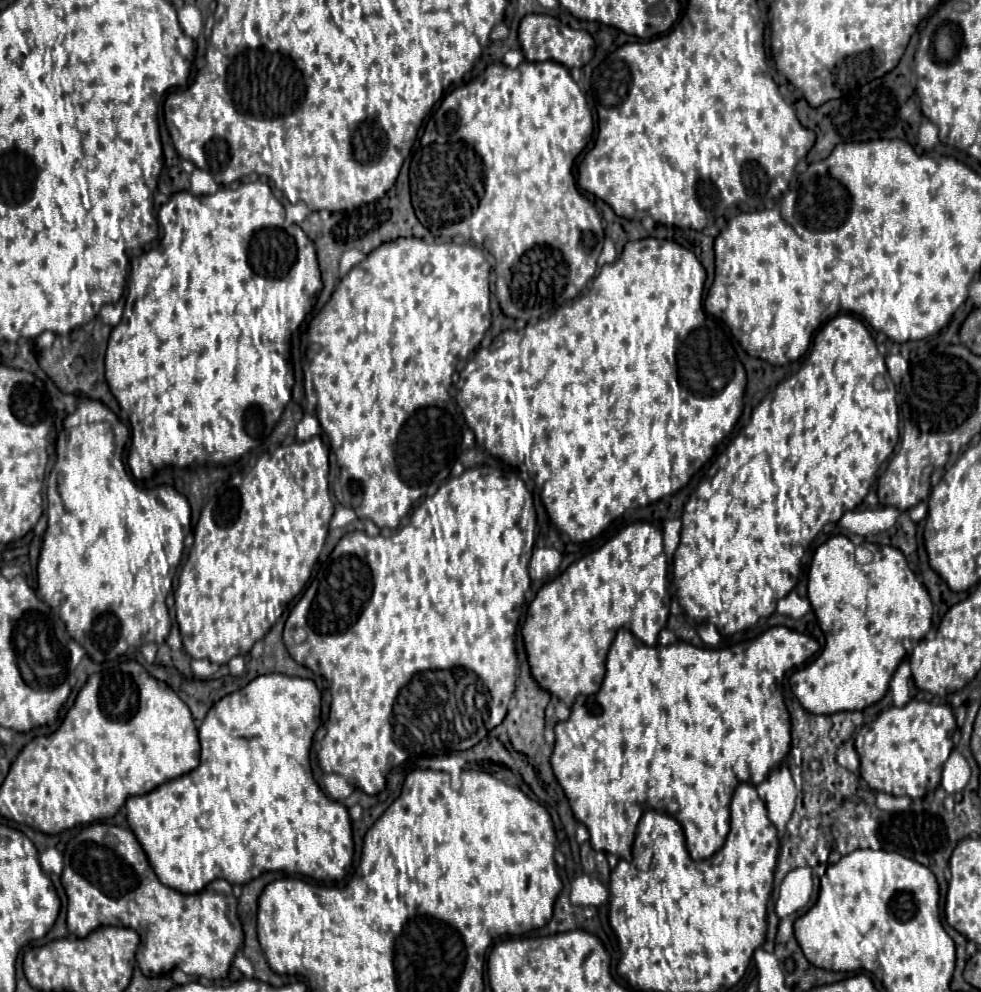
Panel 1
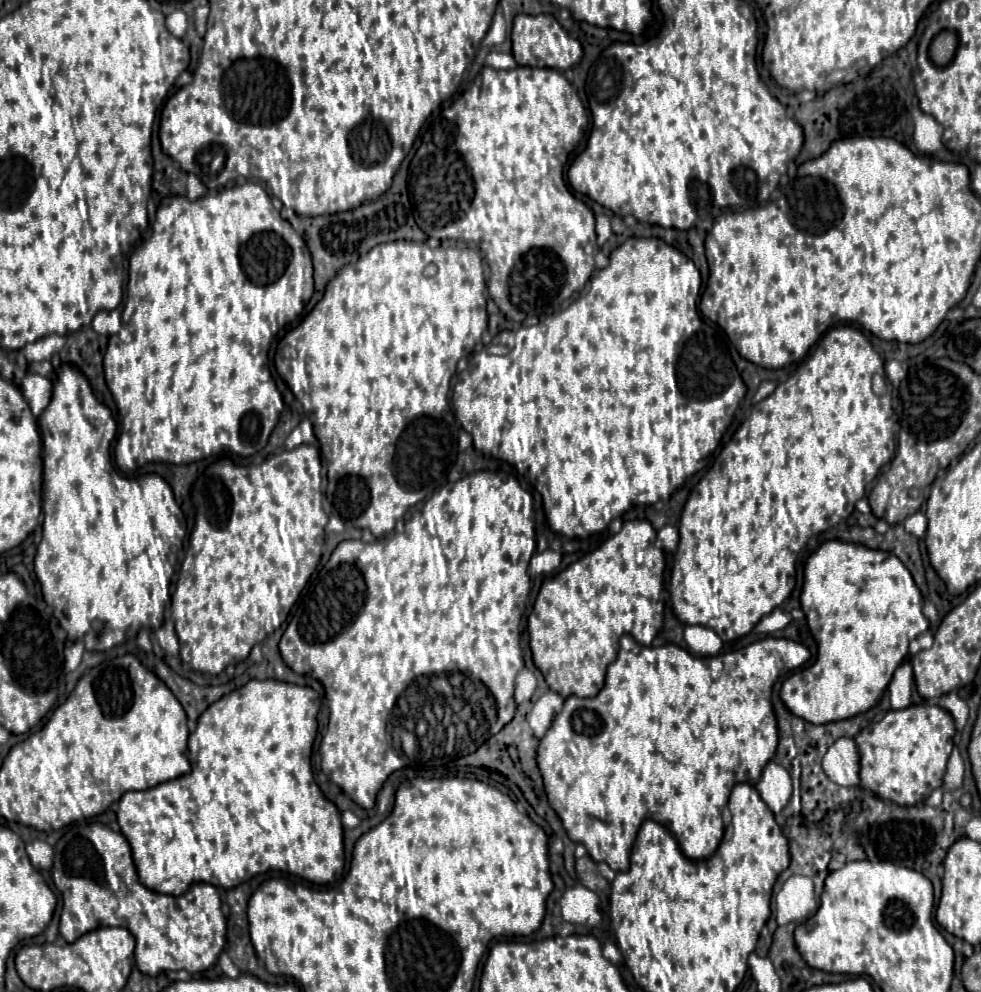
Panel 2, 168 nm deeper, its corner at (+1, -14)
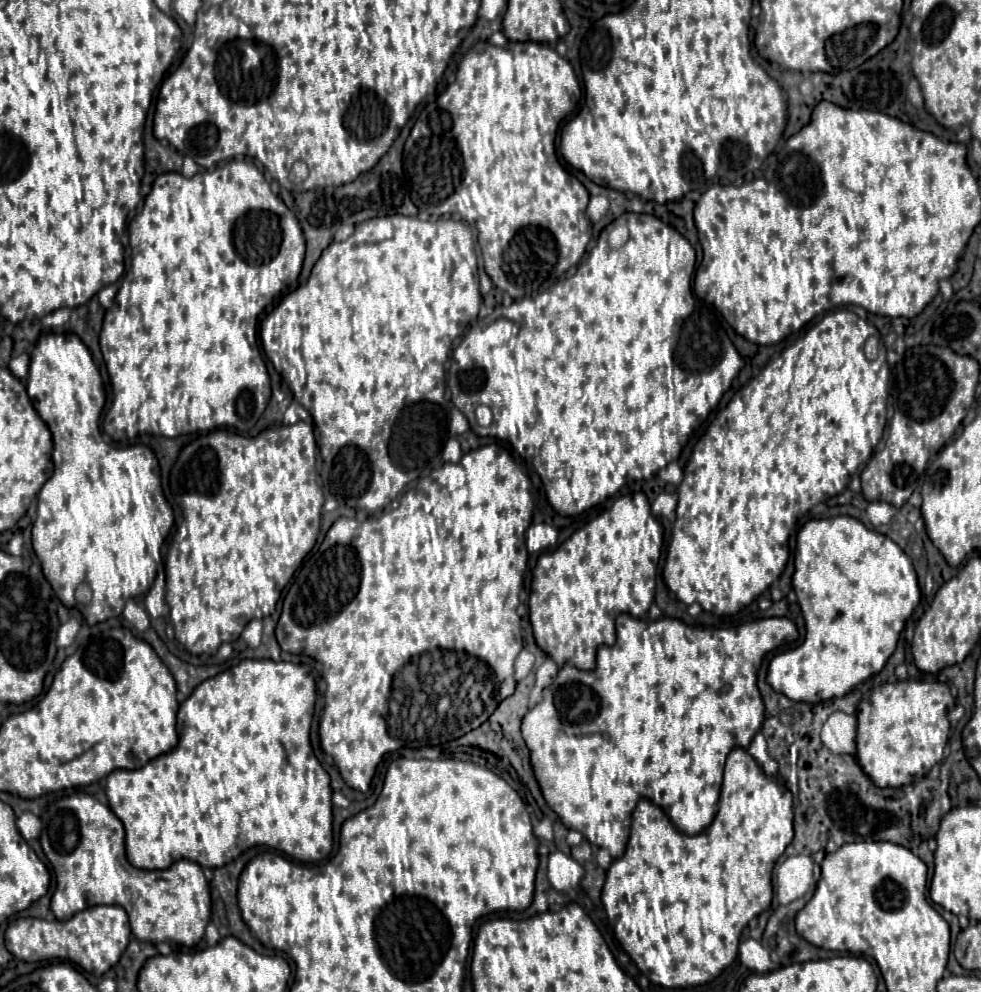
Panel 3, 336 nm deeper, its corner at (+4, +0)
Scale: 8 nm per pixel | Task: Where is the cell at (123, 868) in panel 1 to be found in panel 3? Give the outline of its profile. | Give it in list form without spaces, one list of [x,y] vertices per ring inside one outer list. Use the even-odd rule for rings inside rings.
[[[77,791],[65,797],[55,797],[47,809],[41,815],[41,835],[39,843],[55,871],[57,887],[51,897],[51,911],[57,919],[69,919],[73,913],[93,907],[93,905],[119,905],[127,911],[129,923],[133,929],[133,935],[141,941],[149,943],[161,943],[161,941],[173,941],[179,945],[193,947],[199,943],[205,935],[205,927],[211,915],[211,895],[209,895],[209,883],[203,875],[203,869],[187,859],[175,861],[169,869],[137,869],[133,867],[125,857],[125,829],[121,821],[115,817],[115,813],[99,803],[95,797]]]

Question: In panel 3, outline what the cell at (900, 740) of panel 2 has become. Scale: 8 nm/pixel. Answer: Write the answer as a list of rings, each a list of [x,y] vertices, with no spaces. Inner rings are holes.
[[[895,681],[883,683],[873,689],[871,697],[861,701],[857,707],[857,763],[865,771],[865,775],[877,787],[901,787],[915,783],[925,777],[933,765],[943,761],[945,745],[949,739],[949,711],[955,707],[955,699],[949,691],[947,683],[941,681]]]

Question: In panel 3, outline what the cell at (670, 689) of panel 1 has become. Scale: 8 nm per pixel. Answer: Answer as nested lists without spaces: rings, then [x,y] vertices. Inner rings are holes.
[[[621,613],[617,617],[617,643],[613,647],[607,647],[607,645],[597,647],[595,669],[581,671],[569,663],[563,665],[559,669],[557,677],[553,679],[553,683],[543,689],[543,699],[535,707],[531,707],[521,721],[521,733],[527,743],[527,749],[531,753],[531,765],[533,765],[537,783],[541,787],[541,793],[543,793],[547,805],[559,815],[561,823],[567,829],[579,831],[589,843],[607,849],[611,853],[611,857],[615,857],[615,859],[625,853],[625,845],[629,839],[629,827],[631,827],[631,813],[641,797],[655,801],[669,815],[673,825],[689,835],[697,835],[699,831],[709,827],[709,823],[713,821],[713,817],[717,813],[717,801],[719,801],[721,777],[723,777],[723,765],[725,765],[727,753],[735,747],[747,747],[763,723],[765,705],[763,705],[759,689],[757,689],[757,669],[761,667],[761,661],[769,651],[775,651],[783,645],[791,645],[793,641],[797,641],[797,637],[799,637],[797,627],[787,617],[765,617],[765,619],[749,621],[749,623],[737,625],[737,627],[719,629],[719,627],[687,625],[673,617],[645,621],[645,619],[633,617],[629,613]]]

